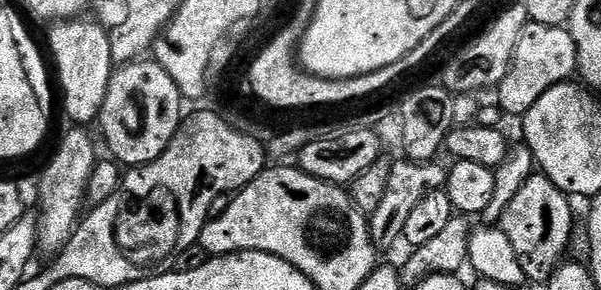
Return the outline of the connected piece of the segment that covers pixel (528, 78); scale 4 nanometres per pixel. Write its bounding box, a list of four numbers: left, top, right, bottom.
[496,24,578,118]

